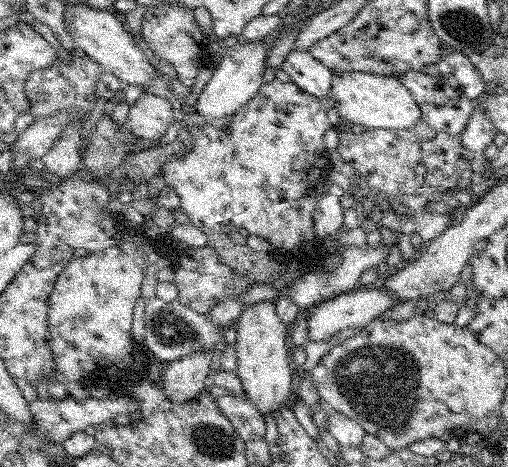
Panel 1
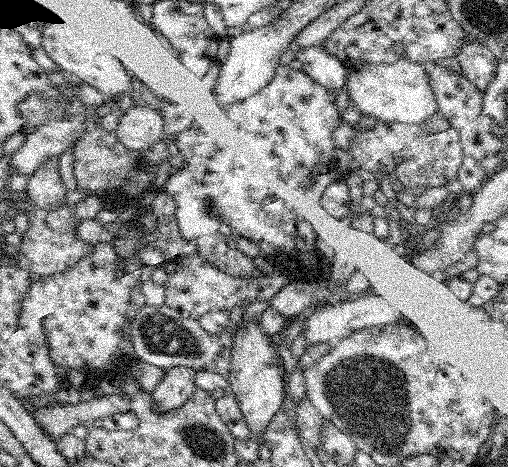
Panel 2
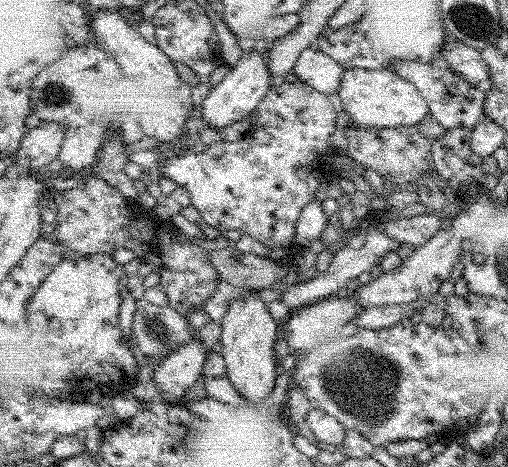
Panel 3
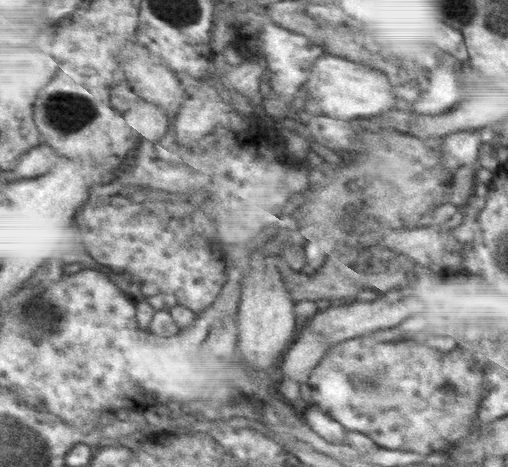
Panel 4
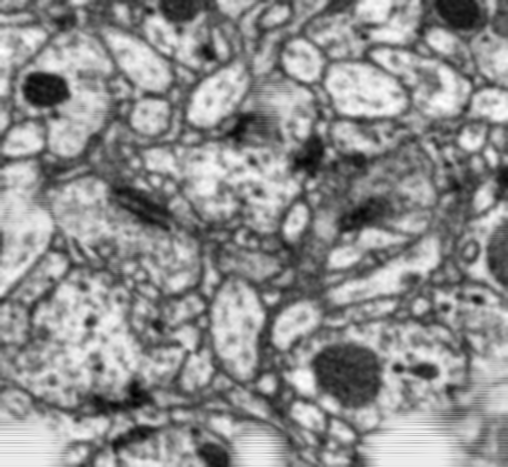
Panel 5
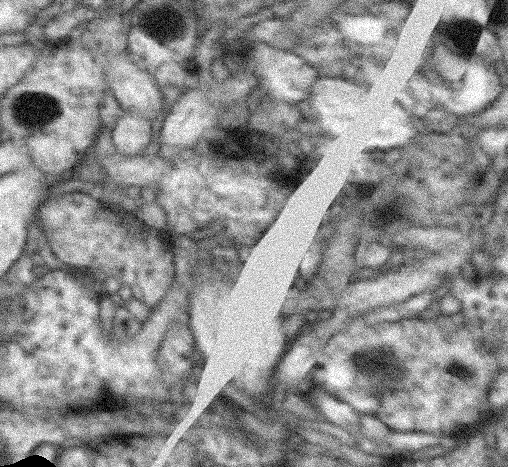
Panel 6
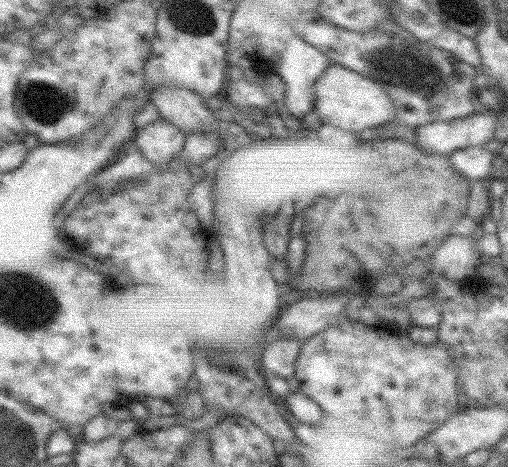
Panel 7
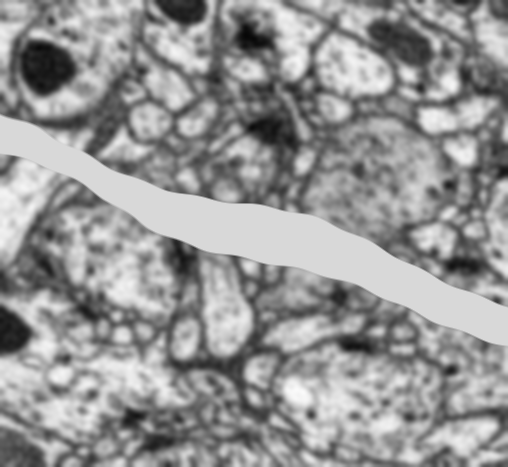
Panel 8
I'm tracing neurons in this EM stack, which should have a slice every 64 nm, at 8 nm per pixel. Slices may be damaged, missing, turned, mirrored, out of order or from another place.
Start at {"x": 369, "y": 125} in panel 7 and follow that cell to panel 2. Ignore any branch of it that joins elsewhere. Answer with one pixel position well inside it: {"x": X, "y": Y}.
{"x": 401, "y": 92}

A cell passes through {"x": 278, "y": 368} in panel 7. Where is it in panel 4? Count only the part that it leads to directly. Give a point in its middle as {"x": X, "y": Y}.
{"x": 303, "y": 356}

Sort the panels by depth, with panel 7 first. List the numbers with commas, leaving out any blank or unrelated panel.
7, 8, 4, 6, 5, 3, 1, 2

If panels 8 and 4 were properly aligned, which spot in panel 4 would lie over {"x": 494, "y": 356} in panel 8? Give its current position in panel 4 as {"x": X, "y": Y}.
{"x": 501, "y": 333}

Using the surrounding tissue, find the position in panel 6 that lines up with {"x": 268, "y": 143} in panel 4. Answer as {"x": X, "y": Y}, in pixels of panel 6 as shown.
{"x": 254, "y": 159}

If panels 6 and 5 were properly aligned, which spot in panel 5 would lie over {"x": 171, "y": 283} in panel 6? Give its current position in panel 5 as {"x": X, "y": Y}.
{"x": 195, "y": 273}

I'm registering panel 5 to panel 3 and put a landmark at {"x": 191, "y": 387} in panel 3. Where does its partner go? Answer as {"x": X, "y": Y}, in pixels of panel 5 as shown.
{"x": 202, "y": 395}

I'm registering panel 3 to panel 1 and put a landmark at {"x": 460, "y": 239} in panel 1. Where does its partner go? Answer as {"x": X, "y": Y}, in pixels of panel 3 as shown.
{"x": 447, "y": 241}

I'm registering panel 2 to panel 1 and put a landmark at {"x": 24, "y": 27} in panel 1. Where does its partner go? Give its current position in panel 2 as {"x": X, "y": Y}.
{"x": 10, "y": 48}

